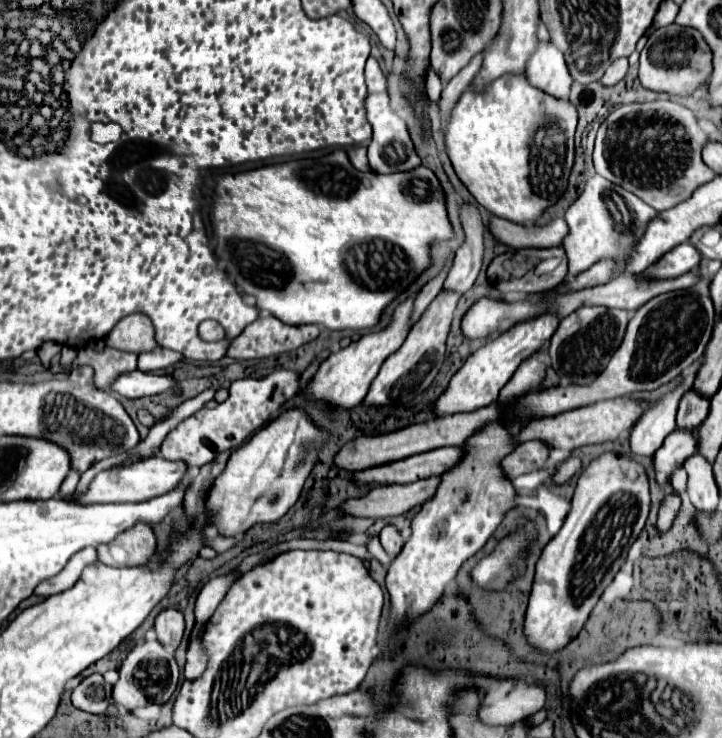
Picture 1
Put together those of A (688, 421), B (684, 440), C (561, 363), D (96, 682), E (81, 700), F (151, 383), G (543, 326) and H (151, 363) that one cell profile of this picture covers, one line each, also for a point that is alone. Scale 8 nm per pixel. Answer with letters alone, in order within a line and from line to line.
A
B
C
D E
F
G
H

